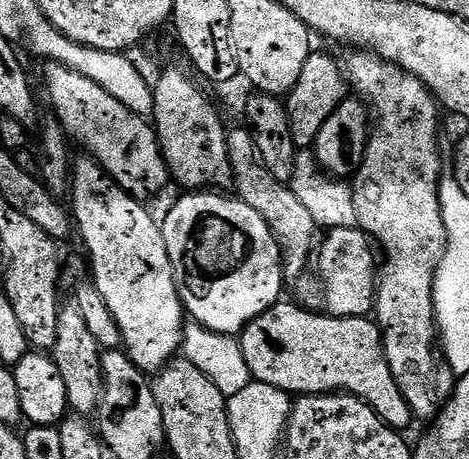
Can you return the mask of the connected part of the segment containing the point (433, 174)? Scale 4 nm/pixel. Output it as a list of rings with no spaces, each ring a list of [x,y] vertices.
[[[355,50],[350,54],[352,56],[341,64],[344,77],[354,91],[355,88],[359,91],[355,91],[358,99],[366,105],[373,117],[373,131],[367,141],[363,164],[353,176],[353,206],[357,214],[357,225],[374,241],[381,253],[373,319],[383,336],[385,358],[389,362],[393,382],[397,382],[397,390],[401,390],[405,402],[416,417],[434,418],[446,404],[453,387],[453,373],[437,351],[435,307],[431,297],[437,257],[447,247],[447,231],[439,205],[439,177],[444,171],[443,164],[439,161],[441,108],[435,95],[403,68],[398,68],[387,60],[380,60],[366,50]]]

